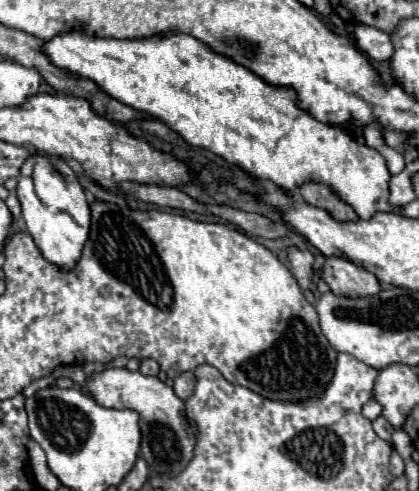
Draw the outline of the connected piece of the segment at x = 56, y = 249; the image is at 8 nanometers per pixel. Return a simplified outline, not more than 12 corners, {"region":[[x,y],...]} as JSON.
{"region":[[20,169],[16,197],[42,255],[72,269],[90,231],[88,203],[48,207],[32,171]]}

